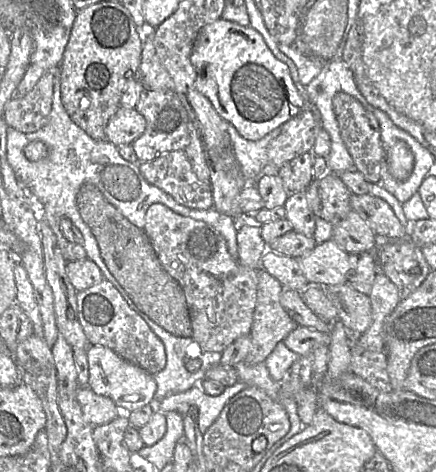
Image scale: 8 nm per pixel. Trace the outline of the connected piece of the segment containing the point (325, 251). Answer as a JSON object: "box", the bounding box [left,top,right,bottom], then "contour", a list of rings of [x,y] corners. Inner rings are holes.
{"box":[300,239,350,285],"contour":[[[333,239],[317,244],[310,253],[300,258],[300,264],[309,285],[339,285],[347,283],[350,277],[349,254],[339,247]]]}

